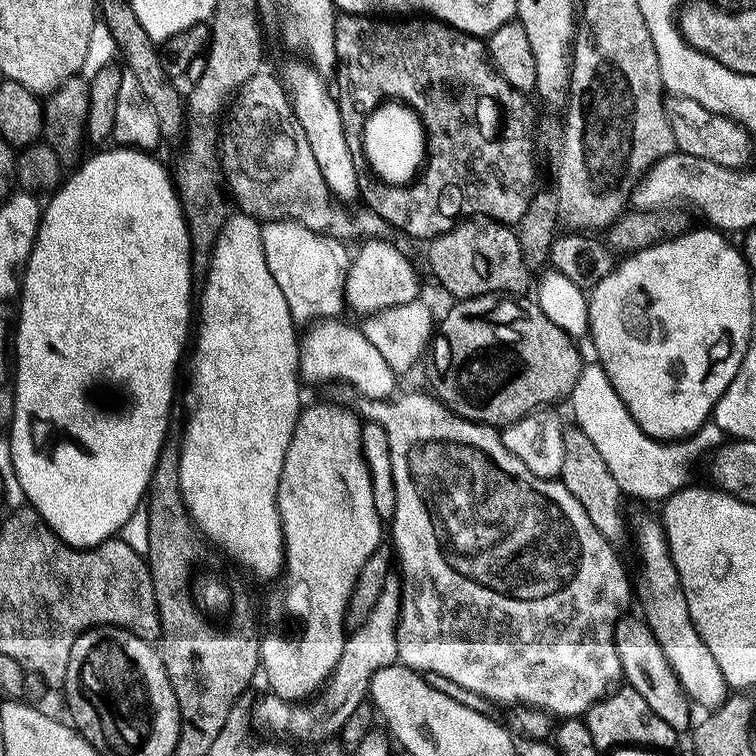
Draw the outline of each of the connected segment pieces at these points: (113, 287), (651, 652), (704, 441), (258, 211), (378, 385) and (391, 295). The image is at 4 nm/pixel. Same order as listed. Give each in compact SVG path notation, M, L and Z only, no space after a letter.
M113 147L113 152L104 152L108 150L100 150L93 160L88 160L72 177L70 175L60 184L58 191L53 195L53 200L46 204L42 212L40 221L40 233L37 234L37 242L33 248L33 253L30 254L29 262L24 268L22 291L18 296L18 327L14 332L14 375L16 378L16 416L11 422L10 441L12 444L12 456L14 470L17 472L18 481L21 482L22 489L25 491L27 503L38 510L38 514L42 514L42 518L48 523L59 536L66 541L72 548L96 548L99 544L105 544L110 539L119 537L120 532L132 520L132 515L136 511L141 511L142 505L145 503L146 497L149 495L152 475L156 468L156 463L159 460L159 452L163 448L164 440L167 438L167 430L172 414L172 407L176 396L176 371L180 368L180 359L184 356L184 343L189 343L190 333L194 328L194 296L192 300L192 287L194 281L192 278L192 239L188 233L188 220L184 217L184 208L180 205L180 195L176 193L176 185L173 177L159 164L155 159L155 155L139 151L134 148Z
M635 614L625 616L616 627L616 649L620 659L620 671L627 687L638 690L638 694L642 694L642 698L646 698L646 703L654 709L654 714L658 714L658 718L663 718L665 722L670 722L676 732L687 733L694 724L693 705L666 658L666 650L662 650L658 638L654 638L647 619L640 617L639 620Z
M592 362L585 367L578 378L578 386L572 392L570 405L576 415L575 427L580 428L594 442L598 454L606 466L610 466L610 474L614 474L614 482L624 491L625 497L645 496L648 500L667 502L671 496L677 496L689 487L688 460L700 460L711 457L725 443L724 431L715 423L709 422L683 442L665 442L650 438L634 422L630 410L618 398L618 390L610 382L606 370L599 363Z
M257 74L246 87L239 89L240 97L237 100L235 97L230 104L226 131L219 145L227 191L235 207L237 204L249 220L293 220L295 224L321 232L324 236L345 238L352 232L352 220L344 213L347 211L334 202L330 186L322 174L322 166L318 166L318 158L314 158L314 150L310 150L310 138L306 138L306 130L302 130L302 122L298 122L296 112L292 109L289 93L281 81L279 84L274 77L264 75Z
M324 318L313 323L308 333L303 333L300 346L300 375L305 381L312 384L332 384L337 380L340 384L349 384L358 395L364 396L365 401L383 400L391 401L397 395L396 382L398 375L386 364L381 354L378 354L377 347L369 342L359 327L347 328L336 318Z
M372 240L360 252L360 257L351 261L348 269L348 287L346 289L347 307L352 307L360 315L360 318L378 315L382 311L391 308L406 306L407 303L414 303L421 299L420 276L416 273L414 265L408 261L404 252L399 252L388 240Z

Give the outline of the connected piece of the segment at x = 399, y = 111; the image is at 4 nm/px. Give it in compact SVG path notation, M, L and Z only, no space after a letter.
M397 101L383 103L372 111L363 134L364 155L373 175L385 184L408 187L427 161L427 136L424 124L412 108Z

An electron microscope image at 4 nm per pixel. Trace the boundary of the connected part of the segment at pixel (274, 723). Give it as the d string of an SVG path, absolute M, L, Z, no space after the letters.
M399 577L388 578L370 620L349 635L346 650L343 651L335 674L317 697L318 707L315 704L294 705L271 694L266 696L258 706L258 716L270 731L300 742L322 744L347 727L356 710L367 703L376 673L399 663L397 630L400 627L402 588L403 583Z

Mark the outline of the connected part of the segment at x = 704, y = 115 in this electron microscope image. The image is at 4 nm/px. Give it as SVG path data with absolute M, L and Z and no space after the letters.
M677 96L667 101L668 121L674 134L677 149L694 158L714 162L718 166L738 172L749 167L752 160L753 137L746 128L735 120L708 112L703 106L693 103L690 98Z

